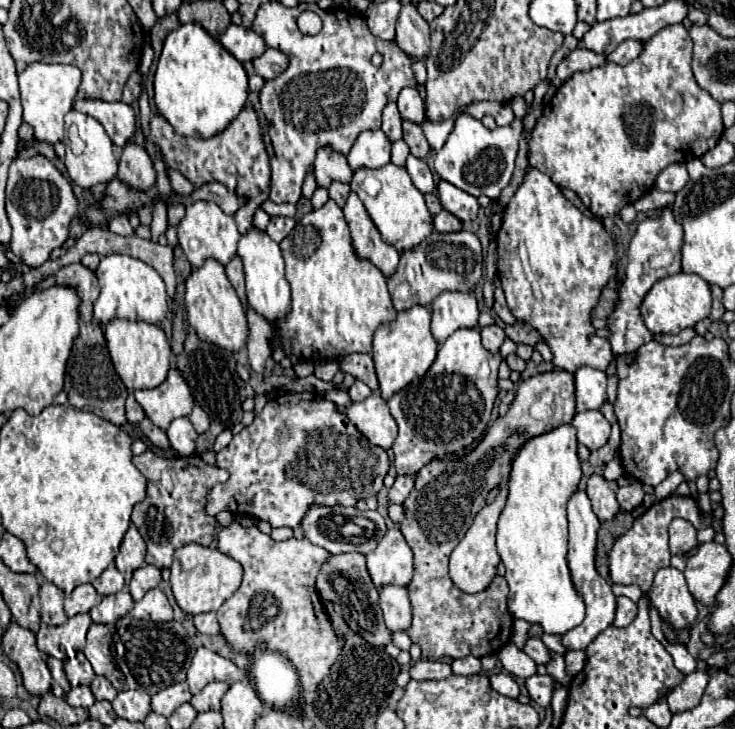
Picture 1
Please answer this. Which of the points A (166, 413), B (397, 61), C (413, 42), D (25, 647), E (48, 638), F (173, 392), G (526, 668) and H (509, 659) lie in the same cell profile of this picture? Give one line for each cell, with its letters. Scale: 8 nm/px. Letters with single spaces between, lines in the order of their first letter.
A F
B
C
D
E
G H

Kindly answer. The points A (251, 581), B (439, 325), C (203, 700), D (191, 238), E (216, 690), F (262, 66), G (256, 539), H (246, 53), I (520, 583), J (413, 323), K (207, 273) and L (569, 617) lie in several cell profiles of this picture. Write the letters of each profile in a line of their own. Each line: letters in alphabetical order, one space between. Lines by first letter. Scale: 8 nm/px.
A G
B
C E
D
F
H
I L
J
K

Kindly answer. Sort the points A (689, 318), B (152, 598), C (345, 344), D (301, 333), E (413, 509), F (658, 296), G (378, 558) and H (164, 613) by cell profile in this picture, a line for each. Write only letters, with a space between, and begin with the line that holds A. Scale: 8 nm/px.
A F
B H
C D
E
G

